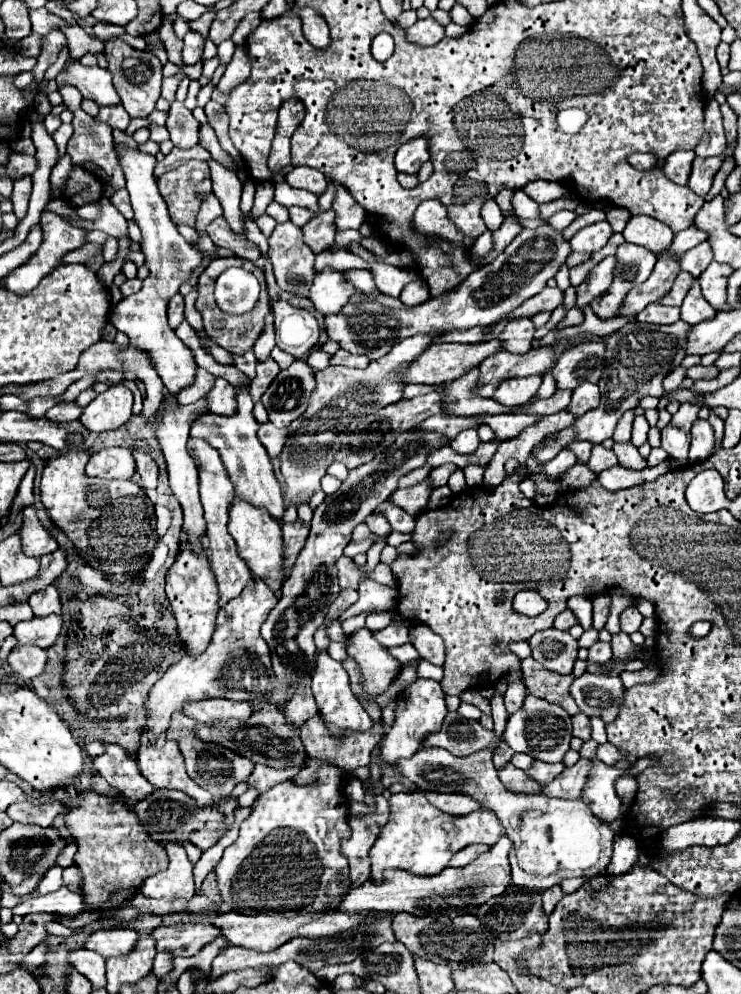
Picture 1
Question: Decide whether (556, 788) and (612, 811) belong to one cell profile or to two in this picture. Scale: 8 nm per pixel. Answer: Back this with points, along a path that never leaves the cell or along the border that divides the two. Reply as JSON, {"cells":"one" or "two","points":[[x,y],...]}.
{"cells":"two","points":[[582,798],[589,781],[589,776],[591,776],[591,770],[595,768],[595,762],[592,760]]}

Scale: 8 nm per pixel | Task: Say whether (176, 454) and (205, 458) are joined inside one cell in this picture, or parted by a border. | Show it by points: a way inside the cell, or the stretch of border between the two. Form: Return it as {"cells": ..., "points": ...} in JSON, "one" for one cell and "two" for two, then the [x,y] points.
{"cells":"two","points":[[189,436],[187,449],[198,468],[199,496],[203,505],[205,535]]}

